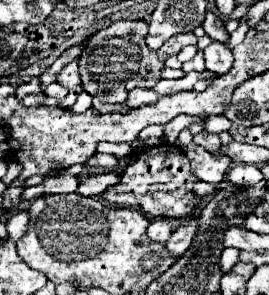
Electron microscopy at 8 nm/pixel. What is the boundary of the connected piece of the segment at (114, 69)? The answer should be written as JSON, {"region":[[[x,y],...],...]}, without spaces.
{"region":[[[119,20],[107,28],[99,30],[83,44],[83,52],[79,56],[81,78],[113,78],[113,80],[125,78],[125,98],[123,98],[123,94],[117,96],[115,92],[97,92],[93,96],[99,96],[103,102],[125,102],[127,94],[133,88],[137,88],[137,86],[153,88],[157,84],[157,80],[161,80],[165,60],[169,56],[177,54],[183,46],[197,44],[197,38],[191,32],[189,34],[175,34],[157,52],[153,52],[147,48],[145,36],[147,36],[147,24],[143,20],[137,20],[137,22],[135,20]]]}

